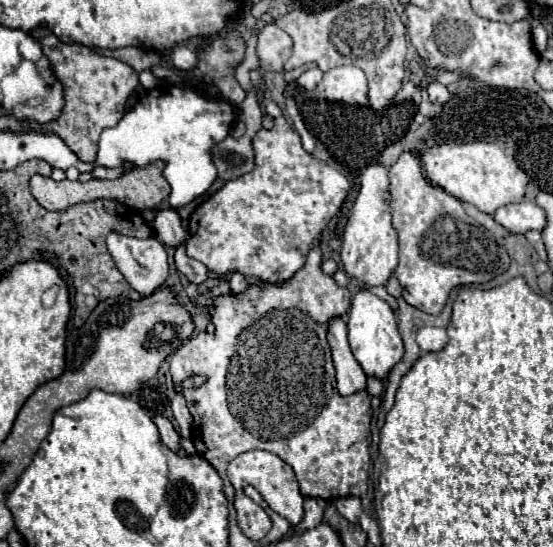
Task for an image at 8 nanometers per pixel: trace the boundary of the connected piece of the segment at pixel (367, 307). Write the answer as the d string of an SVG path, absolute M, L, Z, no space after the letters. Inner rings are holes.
M359 290L353 298L349 320L347 320L347 330L349 330L349 346L355 356L355 360L361 364L365 376L385 380L389 372L395 368L395 364L403 358L403 340L397 332L397 320L387 302L371 294L369 290Z

